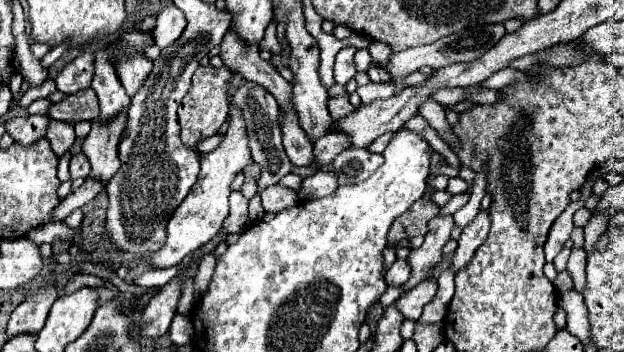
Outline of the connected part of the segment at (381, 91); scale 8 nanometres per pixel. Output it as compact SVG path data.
M386 82L386 84L366 84L366 86L358 86L358 96L362 98L362 104L370 104L372 100L378 100L378 98L390 98L394 94L394 84L392 82Z

